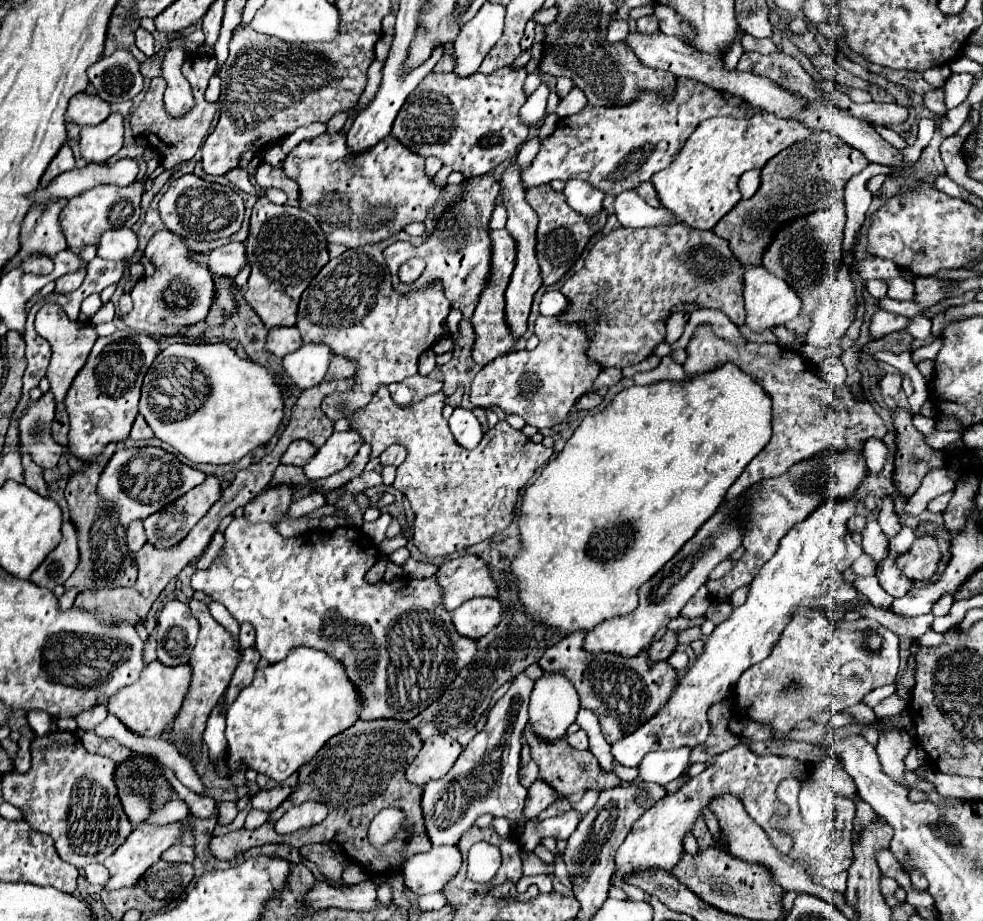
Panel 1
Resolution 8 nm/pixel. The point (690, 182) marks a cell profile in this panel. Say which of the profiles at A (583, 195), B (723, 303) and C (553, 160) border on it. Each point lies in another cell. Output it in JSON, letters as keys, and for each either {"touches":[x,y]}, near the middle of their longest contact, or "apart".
{"A":"apart","B":{"touches":[691,227]},"C":{"touches":[692,133]}}

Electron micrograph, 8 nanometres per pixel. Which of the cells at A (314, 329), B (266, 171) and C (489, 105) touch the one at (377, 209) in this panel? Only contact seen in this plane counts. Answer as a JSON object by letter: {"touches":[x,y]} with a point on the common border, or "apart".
{"A":{"touches":[367,244]},"B":{"touches":[293,180]},"C":{"touches":[406,147]}}

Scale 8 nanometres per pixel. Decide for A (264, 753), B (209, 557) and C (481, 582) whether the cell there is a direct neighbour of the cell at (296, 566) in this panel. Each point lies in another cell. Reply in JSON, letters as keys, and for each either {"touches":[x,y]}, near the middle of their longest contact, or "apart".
{"A":{"touches":[336,661]},"B":{"touches":[218,558]},"C":{"touches":[439,596]}}

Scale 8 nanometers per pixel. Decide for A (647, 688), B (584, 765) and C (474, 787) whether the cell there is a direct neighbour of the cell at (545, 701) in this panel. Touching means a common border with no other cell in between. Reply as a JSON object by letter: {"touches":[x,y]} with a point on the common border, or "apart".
{"A":{"touches":[567,682]},"B":{"touches":[543,739]},"C":{"touches":[528,705]}}

